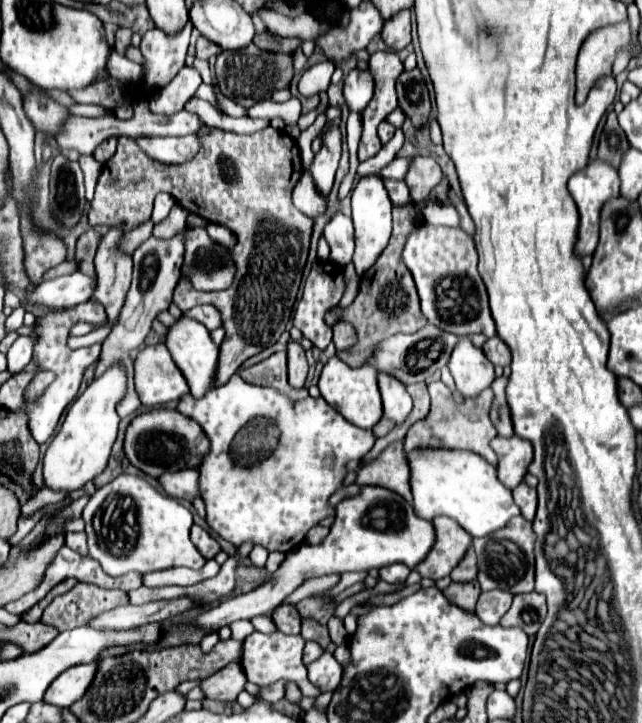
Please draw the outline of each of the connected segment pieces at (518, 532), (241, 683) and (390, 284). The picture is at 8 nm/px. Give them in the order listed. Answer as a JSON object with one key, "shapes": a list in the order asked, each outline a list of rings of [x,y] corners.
{"shapes":[[[[523,516],[513,518],[505,530],[497,530],[497,534],[489,534],[485,538],[475,538],[475,554],[479,566],[479,584],[481,590],[505,590],[511,594],[523,594],[533,590],[535,582],[535,532],[531,522]]],[[[237,662],[221,668],[217,674],[201,682],[205,696],[221,702],[233,702],[239,696],[239,692],[245,690],[245,684],[247,684],[247,674]]],[[[405,204],[405,206],[393,206],[393,234],[391,234],[391,240],[387,244],[387,248],[383,250],[383,254],[379,256],[379,260],[361,276],[361,286],[359,286],[359,294],[355,298],[355,302],[341,310],[341,308],[333,308],[329,314],[327,314],[327,322],[337,322],[339,318],[351,322],[357,330],[357,344],[349,350],[343,350],[343,352],[337,352],[337,356],[357,368],[357,366],[363,366],[365,358],[373,352],[373,346],[381,340],[381,338],[389,338],[393,334],[413,334],[417,330],[421,330],[427,322],[421,314],[421,308],[419,308],[419,296],[417,296],[417,290],[415,290],[415,282],[411,278],[411,272],[409,268],[403,264],[401,260],[401,250],[403,250],[403,244],[405,244],[405,238],[409,234],[409,230],[417,224],[417,208],[415,204]]]]}

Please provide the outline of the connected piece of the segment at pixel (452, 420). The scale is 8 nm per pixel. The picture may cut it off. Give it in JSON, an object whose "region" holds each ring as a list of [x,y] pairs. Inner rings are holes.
{"region":[[[437,380],[437,382],[429,384],[429,394],[431,394],[429,414],[423,420],[417,420],[405,436],[407,454],[417,450],[417,448],[469,450],[469,452],[483,456],[493,466],[497,466],[497,454],[489,446],[489,442],[497,436],[497,430],[489,420],[489,406],[491,406],[491,400],[493,400],[491,388],[485,388],[479,396],[463,398],[463,402],[457,402],[453,392],[441,380]]]}

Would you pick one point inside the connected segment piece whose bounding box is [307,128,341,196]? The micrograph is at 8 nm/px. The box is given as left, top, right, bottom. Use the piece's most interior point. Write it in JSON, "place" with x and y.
{"place":[324,165]}

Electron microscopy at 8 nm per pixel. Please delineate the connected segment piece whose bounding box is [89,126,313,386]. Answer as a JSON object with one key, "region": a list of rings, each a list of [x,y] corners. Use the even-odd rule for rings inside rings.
{"region":[[[271,126],[255,134],[233,134],[219,128],[209,128],[209,132],[199,140],[201,140],[201,148],[195,158],[187,160],[185,164],[159,164],[147,158],[147,154],[143,154],[143,150],[131,138],[121,136],[117,144],[117,152],[113,154],[113,158],[105,162],[103,172],[99,176],[95,198],[89,210],[89,224],[117,226],[117,222],[125,222],[125,228],[131,230],[151,216],[153,200],[157,192],[169,192],[191,214],[199,214],[201,218],[223,224],[231,228],[231,232],[235,232],[237,244],[233,250],[235,252],[233,258],[237,262],[237,276],[233,286],[221,292],[197,292],[193,290],[193,286],[189,286],[189,282],[185,282],[185,278],[181,278],[173,294],[173,302],[181,312],[191,310],[195,304],[213,304],[219,308],[223,316],[223,328],[227,332],[221,344],[221,362],[217,368],[217,386],[221,386],[237,372],[237,368],[247,358],[275,344],[281,332],[285,330],[301,284],[301,276],[309,252],[313,220],[301,214],[291,202],[291,192],[303,174],[303,164],[301,164],[299,148],[287,132],[275,130]]]}

